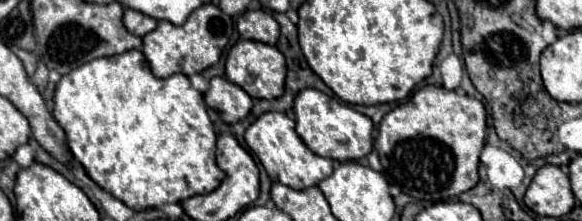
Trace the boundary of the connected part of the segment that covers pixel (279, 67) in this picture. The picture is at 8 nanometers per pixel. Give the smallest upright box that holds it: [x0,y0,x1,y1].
[226,39,286,99]

